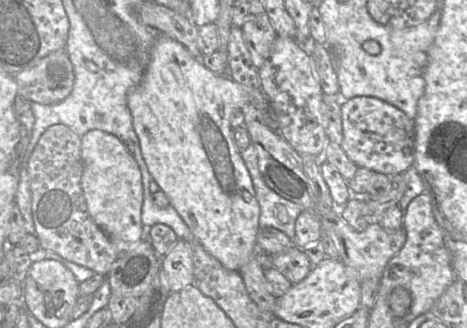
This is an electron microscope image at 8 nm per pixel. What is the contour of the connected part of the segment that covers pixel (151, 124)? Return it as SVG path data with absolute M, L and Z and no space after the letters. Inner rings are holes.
M157 35L141 82L127 98L141 155L152 179L186 223L192 238L225 268L240 271L257 251L260 207L251 175L232 135L232 114L250 104L247 89L205 67L177 40Z

